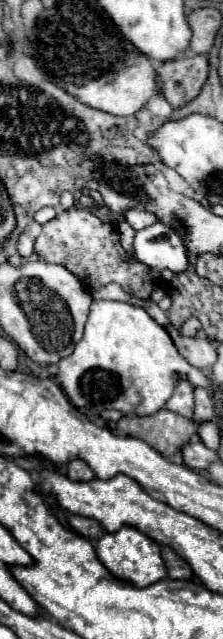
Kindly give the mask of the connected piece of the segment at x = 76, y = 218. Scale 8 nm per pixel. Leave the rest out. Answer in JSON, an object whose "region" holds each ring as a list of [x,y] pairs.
{"region":[[[74,206],[70,210],[60,210],[58,216],[42,226],[40,236],[36,238],[34,248],[42,260],[52,264],[62,264],[72,274],[76,274],[90,290],[96,290],[108,282],[116,282],[130,296],[146,300],[150,292],[156,288],[152,276],[146,274],[148,266],[130,258],[120,246],[120,236],[114,224],[102,222],[92,212],[82,206]]]}

